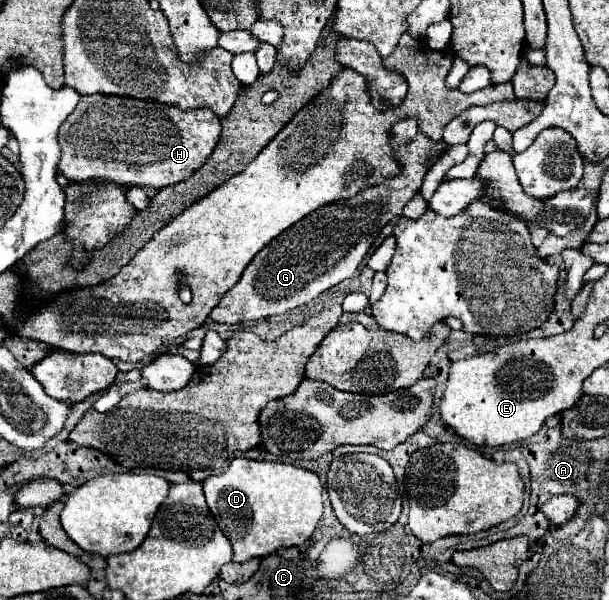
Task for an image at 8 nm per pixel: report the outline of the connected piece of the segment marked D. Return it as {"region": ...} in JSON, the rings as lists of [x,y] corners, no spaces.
{"region":[[[234,458],[224,474],[206,478],[202,486],[210,512],[234,548],[234,562],[302,546],[312,536],[324,510],[320,478],[288,462]]]}

